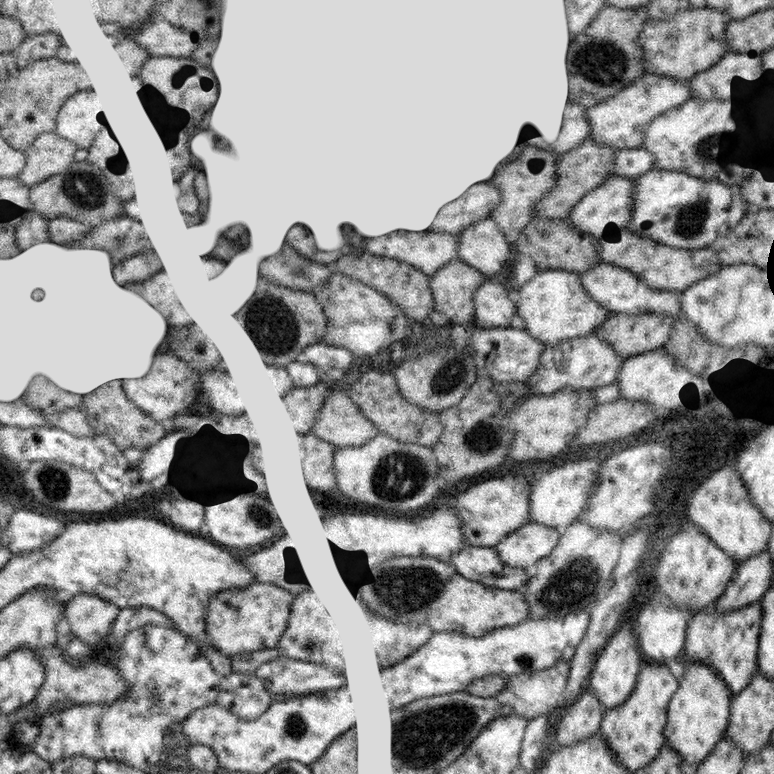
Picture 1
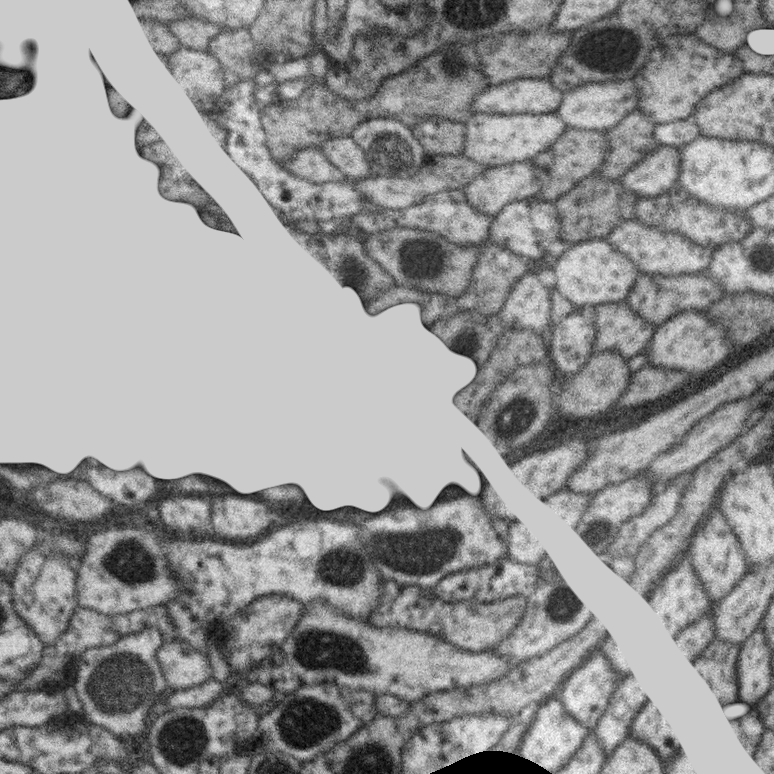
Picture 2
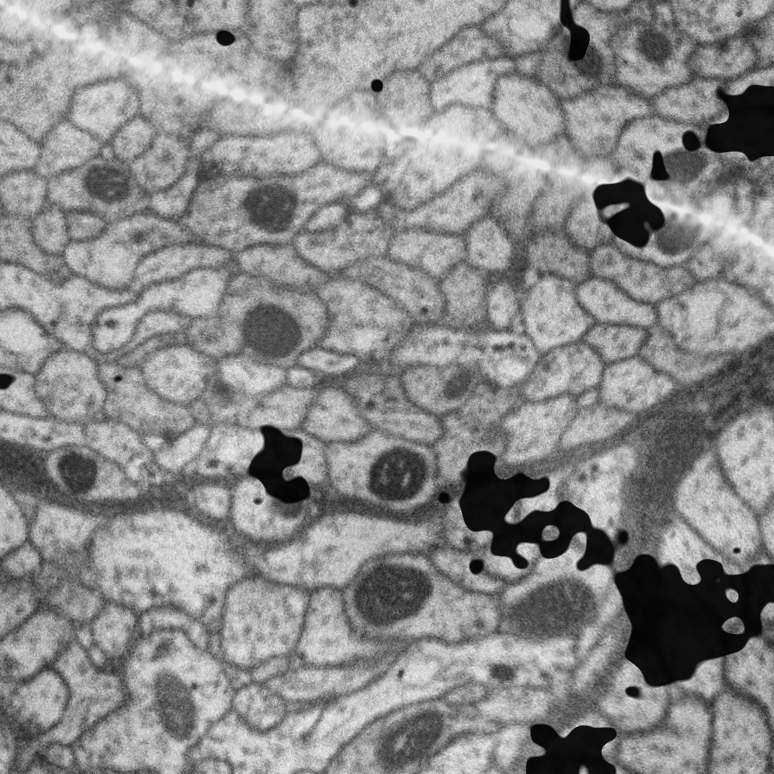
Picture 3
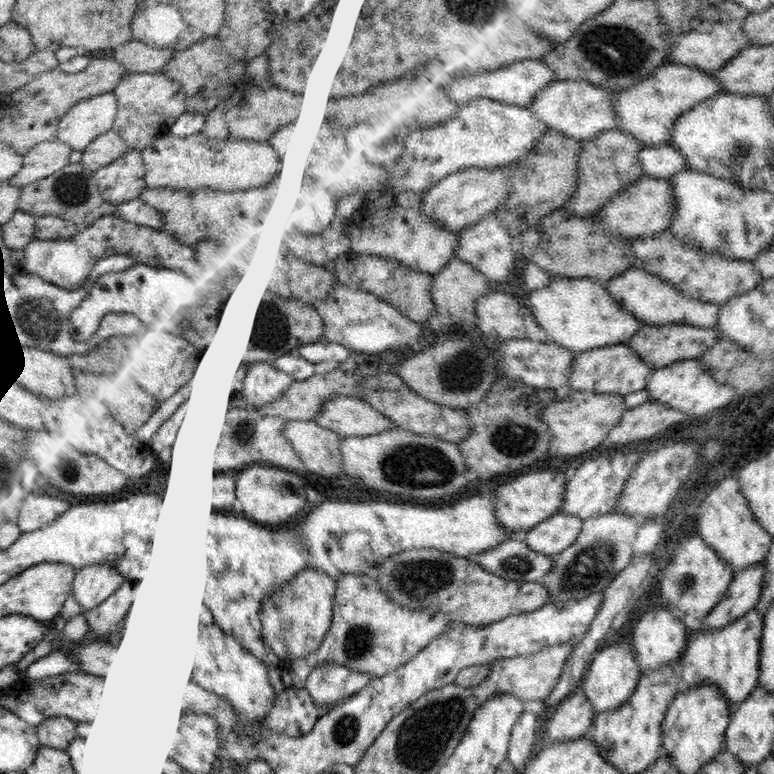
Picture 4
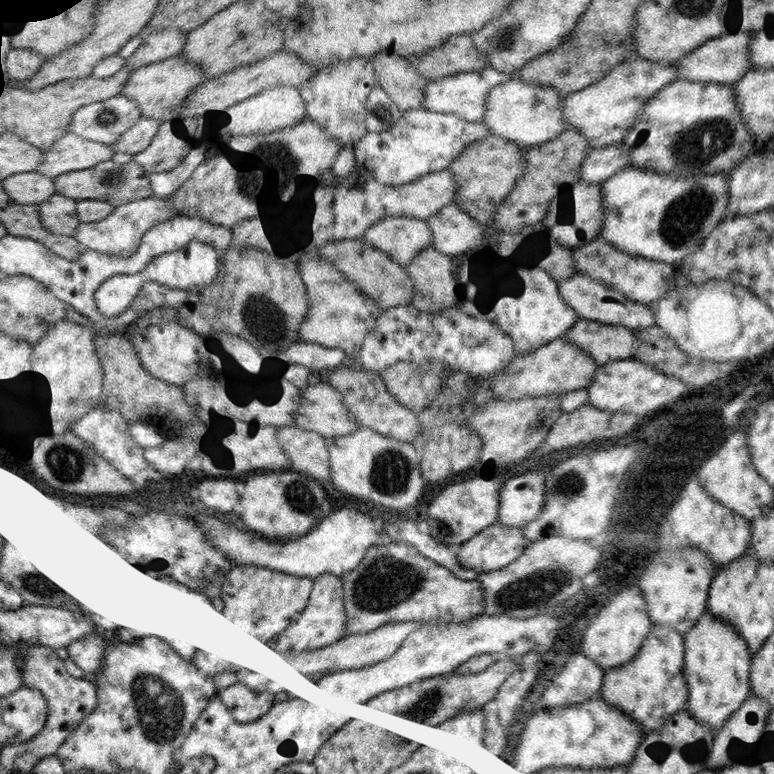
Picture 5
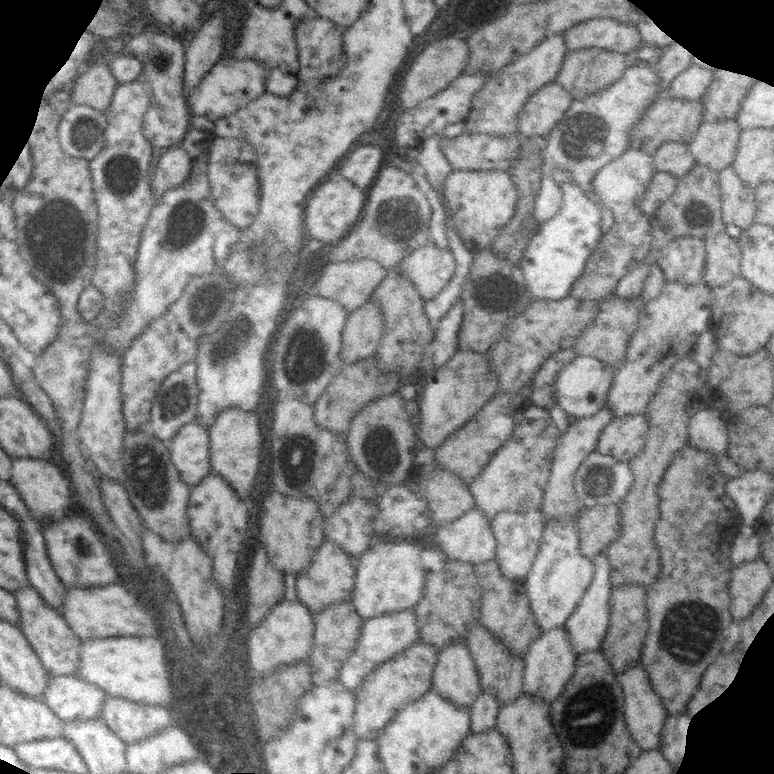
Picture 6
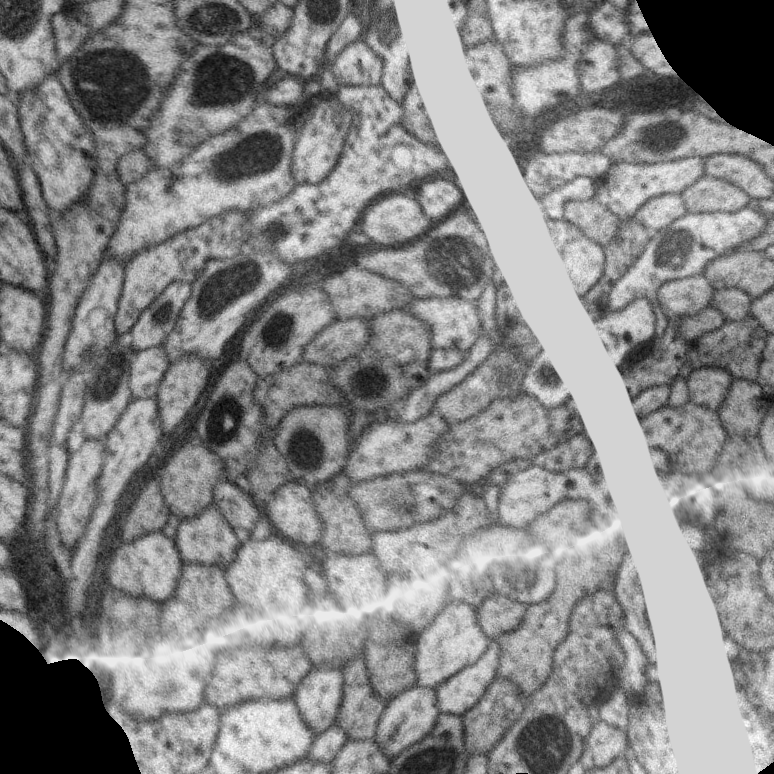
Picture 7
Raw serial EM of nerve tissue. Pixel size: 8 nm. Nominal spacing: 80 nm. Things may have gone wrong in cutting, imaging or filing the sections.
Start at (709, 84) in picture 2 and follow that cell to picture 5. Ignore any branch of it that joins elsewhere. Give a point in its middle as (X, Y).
(607, 110)

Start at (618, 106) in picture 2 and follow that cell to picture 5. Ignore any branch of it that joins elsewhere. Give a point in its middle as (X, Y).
(530, 116)

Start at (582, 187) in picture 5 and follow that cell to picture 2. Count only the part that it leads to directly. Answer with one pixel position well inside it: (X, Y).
(658, 173)

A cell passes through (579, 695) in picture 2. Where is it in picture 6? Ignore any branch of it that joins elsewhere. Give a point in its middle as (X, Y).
(45, 490)

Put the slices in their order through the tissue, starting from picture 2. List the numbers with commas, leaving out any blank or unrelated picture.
2, 7, 6, 4, 1, 3, 5

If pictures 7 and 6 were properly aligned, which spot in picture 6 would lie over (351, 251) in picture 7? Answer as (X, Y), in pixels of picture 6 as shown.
(317, 256)

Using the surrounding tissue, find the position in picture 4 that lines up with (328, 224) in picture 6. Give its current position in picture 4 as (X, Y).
(280, 490)

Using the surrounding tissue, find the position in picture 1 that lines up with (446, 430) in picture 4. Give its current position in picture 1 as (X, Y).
(428, 432)

